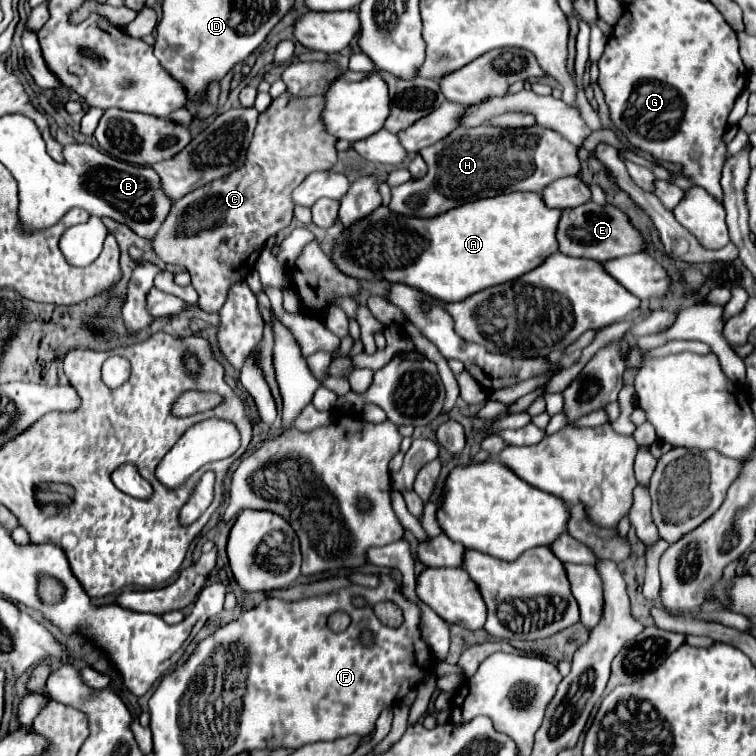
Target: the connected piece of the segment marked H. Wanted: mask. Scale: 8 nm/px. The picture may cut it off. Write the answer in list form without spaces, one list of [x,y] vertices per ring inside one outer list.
[[[539,124],[527,128],[497,128],[497,126],[457,126],[447,138],[419,152],[427,164],[427,174],[391,188],[389,208],[419,218],[433,218],[465,202],[479,198],[509,194],[509,192],[541,192],[547,184],[563,176],[579,172],[577,148],[559,132]]]

